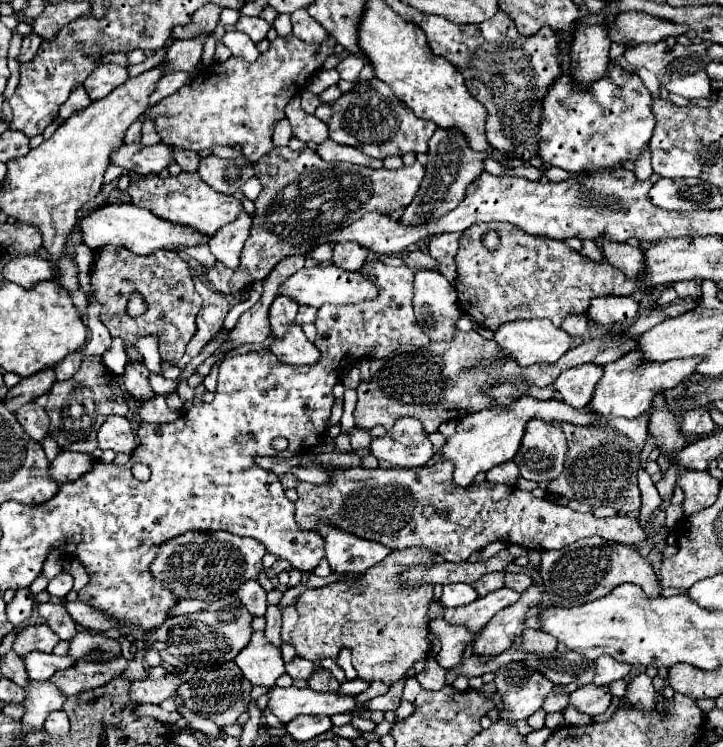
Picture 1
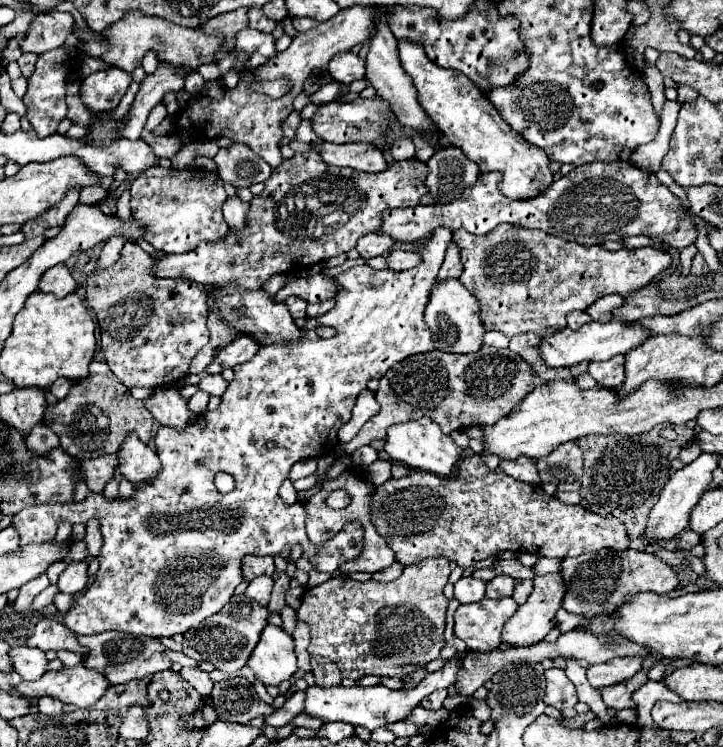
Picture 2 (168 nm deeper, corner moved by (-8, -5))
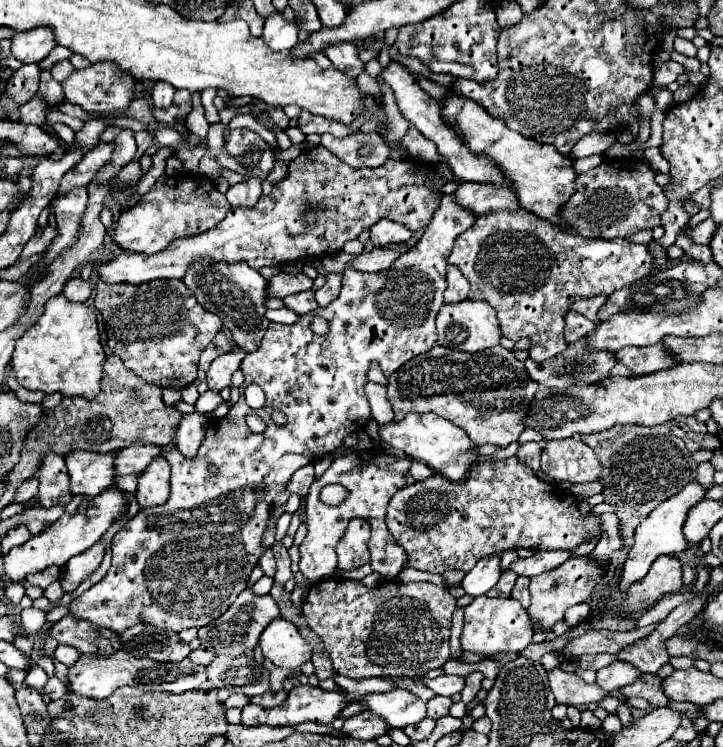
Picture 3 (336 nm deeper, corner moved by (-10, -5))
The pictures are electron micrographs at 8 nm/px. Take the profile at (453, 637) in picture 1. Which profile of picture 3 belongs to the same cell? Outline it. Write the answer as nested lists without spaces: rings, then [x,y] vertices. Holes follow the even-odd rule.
[[[394,689],[386,695],[366,695],[360,703],[364,703],[378,717],[386,719],[388,725],[400,729],[426,719],[426,703],[406,689]]]

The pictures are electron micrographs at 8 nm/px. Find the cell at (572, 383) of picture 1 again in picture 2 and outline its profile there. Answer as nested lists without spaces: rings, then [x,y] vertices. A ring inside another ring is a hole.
[[[616,355],[608,361],[592,361],[588,373],[596,379],[598,387],[616,389],[624,381],[624,355]]]

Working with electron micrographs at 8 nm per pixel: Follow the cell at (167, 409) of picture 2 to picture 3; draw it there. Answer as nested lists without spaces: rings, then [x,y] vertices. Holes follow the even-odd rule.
[[[196,411],[190,415],[184,415],[184,419],[178,425],[178,433],[176,433],[176,447],[182,455],[186,455],[188,459],[196,457],[198,447],[202,445],[202,439],[206,435],[208,423],[210,419]]]

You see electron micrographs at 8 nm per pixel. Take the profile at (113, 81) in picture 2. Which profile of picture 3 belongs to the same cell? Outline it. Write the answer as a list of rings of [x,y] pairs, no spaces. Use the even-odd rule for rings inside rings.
[[[94,63],[86,69],[72,71],[62,81],[62,91],[68,103],[80,105],[88,113],[124,113],[134,97],[134,79],[120,71],[116,63]]]

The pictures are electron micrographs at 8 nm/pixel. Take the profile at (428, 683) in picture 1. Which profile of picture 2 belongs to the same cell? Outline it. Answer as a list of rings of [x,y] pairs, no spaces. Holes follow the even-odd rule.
[[[440,689],[440,691],[432,691],[428,697],[422,699],[422,707],[426,709],[440,709],[442,707],[442,701],[448,697],[448,691],[446,689]]]

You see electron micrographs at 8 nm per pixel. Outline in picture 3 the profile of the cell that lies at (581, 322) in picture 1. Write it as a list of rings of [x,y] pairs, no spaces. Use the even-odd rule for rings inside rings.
[[[574,311],[566,313],[566,327],[564,327],[564,339],[568,343],[574,343],[586,335],[590,335],[590,331],[594,331],[596,323],[586,319],[584,315],[578,315]]]

